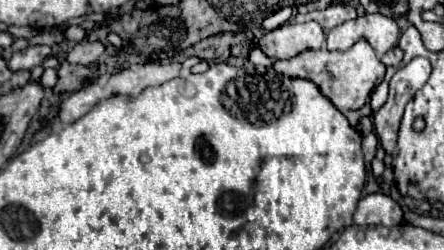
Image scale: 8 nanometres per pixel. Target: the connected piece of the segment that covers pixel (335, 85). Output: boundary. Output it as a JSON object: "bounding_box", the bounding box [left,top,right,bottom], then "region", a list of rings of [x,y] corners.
{"bounding_box":[274,39,386,113],"region":[[[362,39],[356,45],[352,45],[348,51],[318,49],[318,51],[304,51],[300,55],[296,55],[294,59],[276,61],[274,71],[282,73],[286,77],[292,77],[292,79],[312,81],[320,89],[320,93],[324,97],[328,97],[340,113],[348,113],[348,111],[356,111],[356,109],[364,107],[372,89],[382,81],[386,65],[376,57],[370,43],[366,39]]]}

